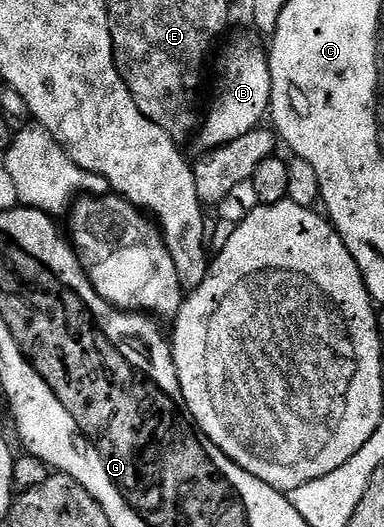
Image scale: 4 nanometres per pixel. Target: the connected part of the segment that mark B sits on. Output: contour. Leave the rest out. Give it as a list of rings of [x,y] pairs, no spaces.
[[[239,37],[223,53],[219,61],[219,90],[211,101],[211,106],[205,109],[197,134],[200,150],[210,151],[225,143],[233,143],[233,139],[241,139],[241,135],[249,135],[249,131],[260,128],[264,124],[271,108],[271,59],[266,48],[263,49],[255,41],[247,37]]]

